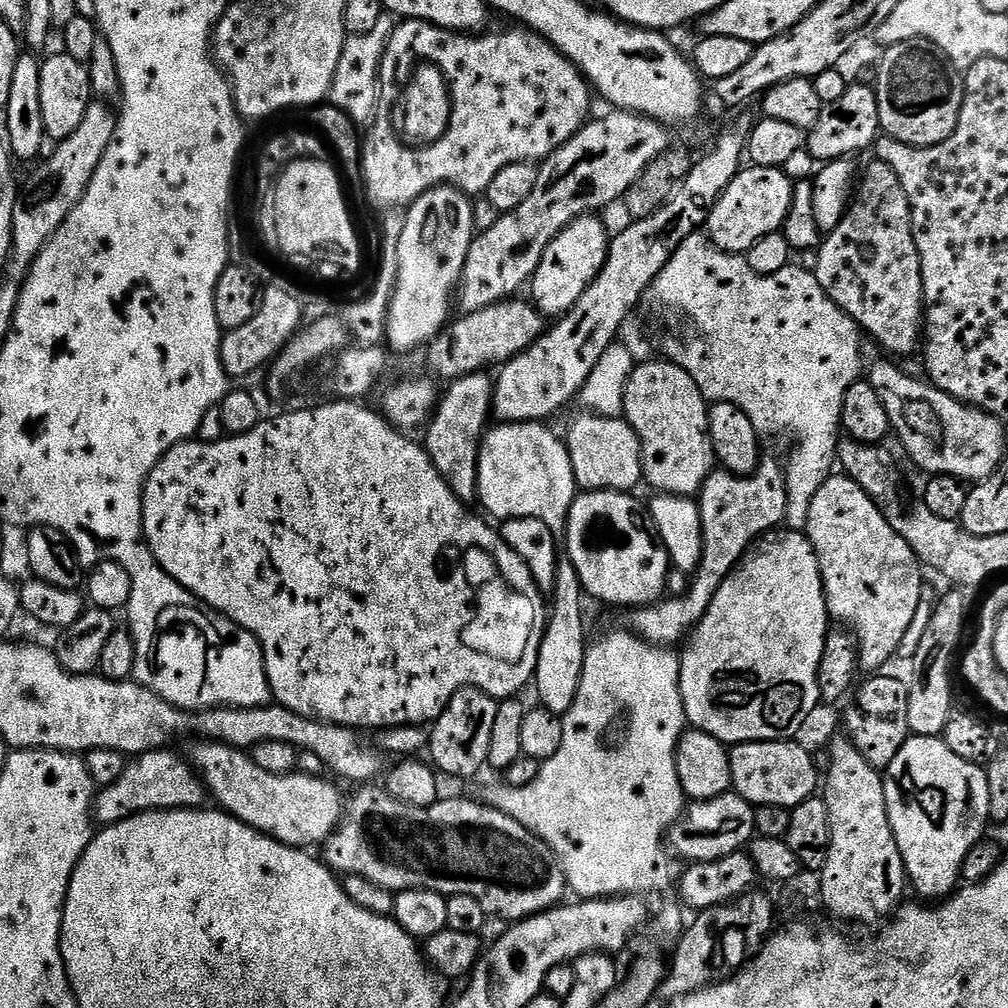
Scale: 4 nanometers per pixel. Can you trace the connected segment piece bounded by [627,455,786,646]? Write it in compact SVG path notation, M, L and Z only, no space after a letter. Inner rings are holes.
M765 455L748 476L736 476L727 470L713 470L698 493L700 505L702 554L696 571L691 573L692 585L685 596L673 600L661 599L654 604L637 607L627 627L647 644L676 646L691 633L706 614L718 586L739 564L745 552L763 537L764 533L779 529L785 523L786 478L784 464Z

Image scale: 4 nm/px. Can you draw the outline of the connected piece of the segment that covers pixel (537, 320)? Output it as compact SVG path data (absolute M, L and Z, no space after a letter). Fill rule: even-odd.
M520 299L501 300L494 306L486 306L486 310L465 312L459 317L461 320L453 319L447 330L438 333L426 345L428 368L433 372L431 375L441 376L445 382L453 382L462 376L483 373L490 369L491 364L503 366L519 352L525 352L538 337L544 335L546 318L535 304Z

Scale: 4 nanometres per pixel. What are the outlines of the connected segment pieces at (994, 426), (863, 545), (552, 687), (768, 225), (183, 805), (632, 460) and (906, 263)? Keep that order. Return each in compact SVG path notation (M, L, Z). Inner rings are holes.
M891 359L876 360L866 368L866 383L874 386L874 394L882 398L882 406L886 406L888 423L891 431L896 432L902 447L908 451L908 456L921 468L932 476L952 476L961 482L979 482L991 476L1001 460L1005 459L1004 428L1005 425L996 416L983 412L981 408L973 408L970 404L963 404L955 400L950 394L938 390L930 382L923 379L915 380L907 376Z
M843 474L829 476L826 482L822 482L818 494L814 494L814 502L810 502L806 535L818 558L829 617L852 633L858 649L859 667L863 671L865 668L868 674L879 673L886 658L890 658L890 654L894 654L898 648L898 642L902 642L907 627L914 620L914 610L918 610L920 596L926 590L926 584L920 577L920 559L914 550L910 550L906 538L902 538L890 526L866 490Z
M566 550L557 551L555 586L550 600L550 611L545 623L543 640L539 644L539 656L533 676L534 689L541 707L548 712L563 716L571 708L580 685L584 669L588 640L584 638L584 616L582 614L584 591L572 559Z
M745 167L710 210L706 235L724 254L746 254L762 238L781 231L788 217L794 181L784 168Z
M172 750L141 752L124 765L118 782L99 789L95 793L91 813L95 823L100 826L117 824L137 812L157 810L196 810L206 800L204 781L196 774L187 759L175 756Z
M583 414L572 420L568 428L566 443L573 463L574 478L581 489L590 492L627 492L633 491L636 483L641 483L644 475L642 466L642 454L640 453L640 439L638 434L629 426L628 421L614 416L597 416L595 414Z
M871 159L870 164L863 168L860 181L858 184L858 196L860 192L860 202L856 201L845 212L838 226L832 232L827 233L823 237L822 243L815 253L816 265L814 271L818 282L822 286L822 290L829 296L831 300L839 306L850 317L855 324L859 324L865 333L868 332L885 348L893 357L908 356L912 351L919 349L922 344L922 329L924 326L924 287L922 286L922 266L920 265L920 255L918 254L918 246L914 242L914 234L912 233L912 215L910 214L909 199L906 198L906 192L902 187L902 182L898 179L898 174L891 170L890 166L881 160Z

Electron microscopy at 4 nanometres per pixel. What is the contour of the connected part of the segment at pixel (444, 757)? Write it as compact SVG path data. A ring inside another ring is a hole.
M459 688L450 698L446 710L437 720L432 721L428 734L427 755L432 755L431 763L437 773L448 776L476 776L485 771L490 754L490 734L494 731L494 718L498 718L498 701L477 688Z

